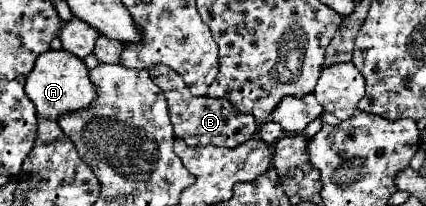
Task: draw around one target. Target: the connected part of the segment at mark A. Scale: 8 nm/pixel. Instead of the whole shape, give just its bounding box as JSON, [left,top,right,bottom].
[25,50,95,120]

